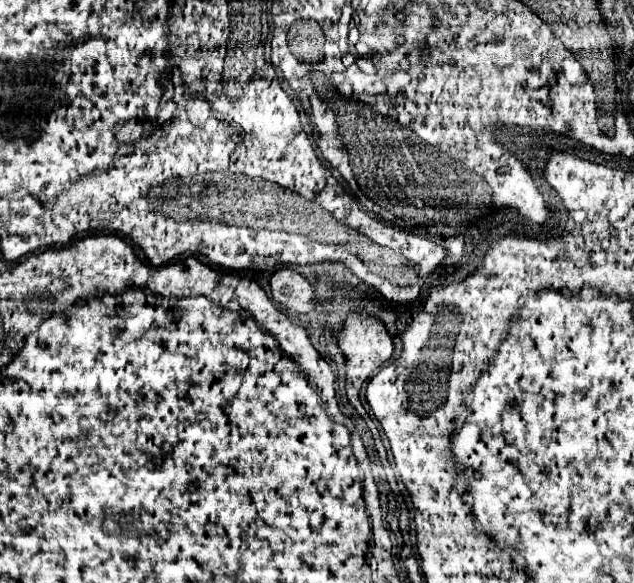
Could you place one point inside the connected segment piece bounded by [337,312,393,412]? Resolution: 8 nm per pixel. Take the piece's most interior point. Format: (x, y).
(371, 342)

